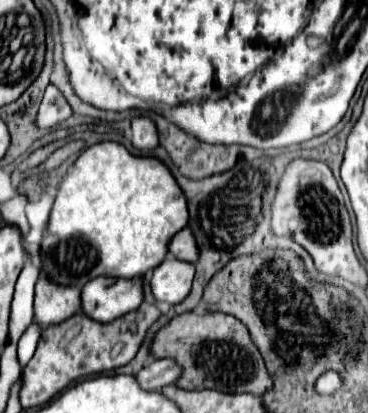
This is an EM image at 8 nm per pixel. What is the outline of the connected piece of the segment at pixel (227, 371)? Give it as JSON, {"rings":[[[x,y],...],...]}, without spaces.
{"rings":[[[185,312],[185,314],[175,316],[163,328],[159,328],[159,332],[155,332],[153,342],[151,342],[151,356],[153,358],[173,358],[181,366],[181,376],[175,382],[175,386],[179,386],[183,390],[207,390],[209,388],[209,390],[219,390],[219,392],[227,392],[227,394],[243,394],[245,392],[245,394],[261,396],[273,384],[267,374],[267,368],[263,364],[261,352],[251,342],[245,324],[241,324],[233,316],[219,314],[219,312],[215,312],[215,314]]]}

